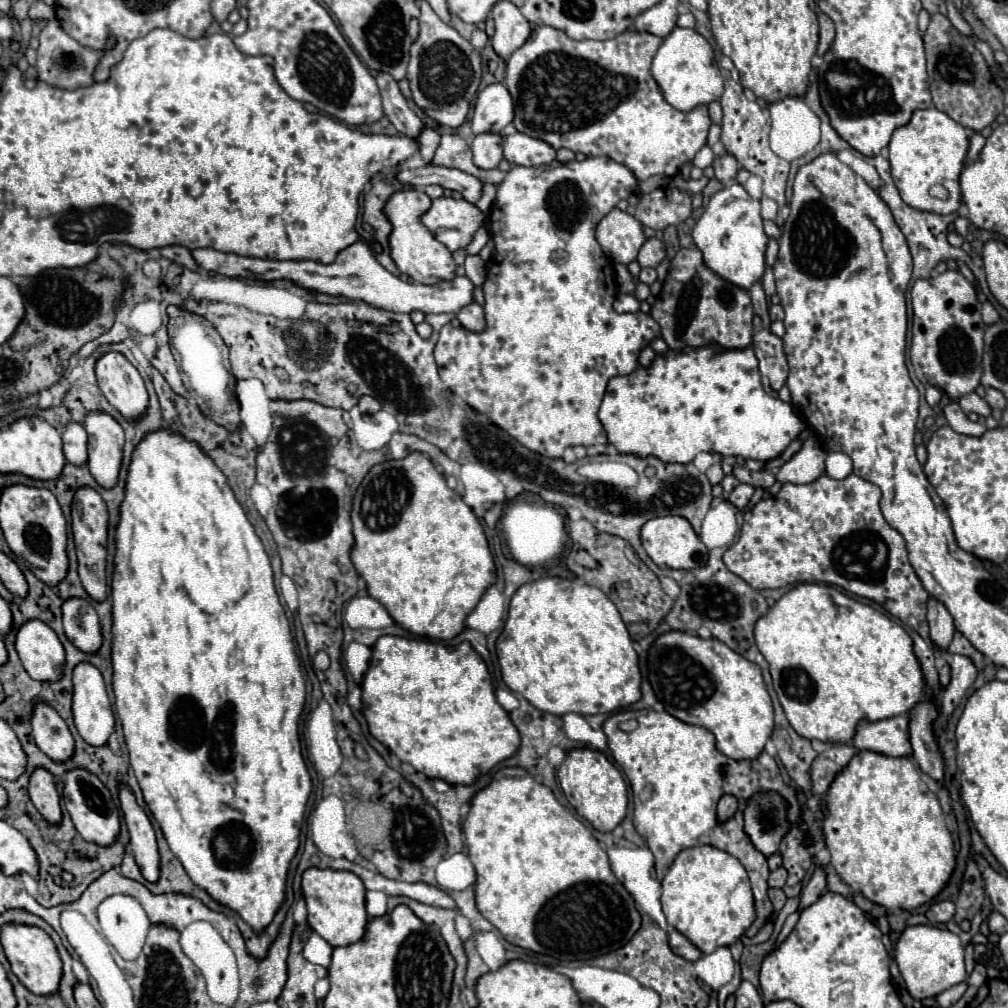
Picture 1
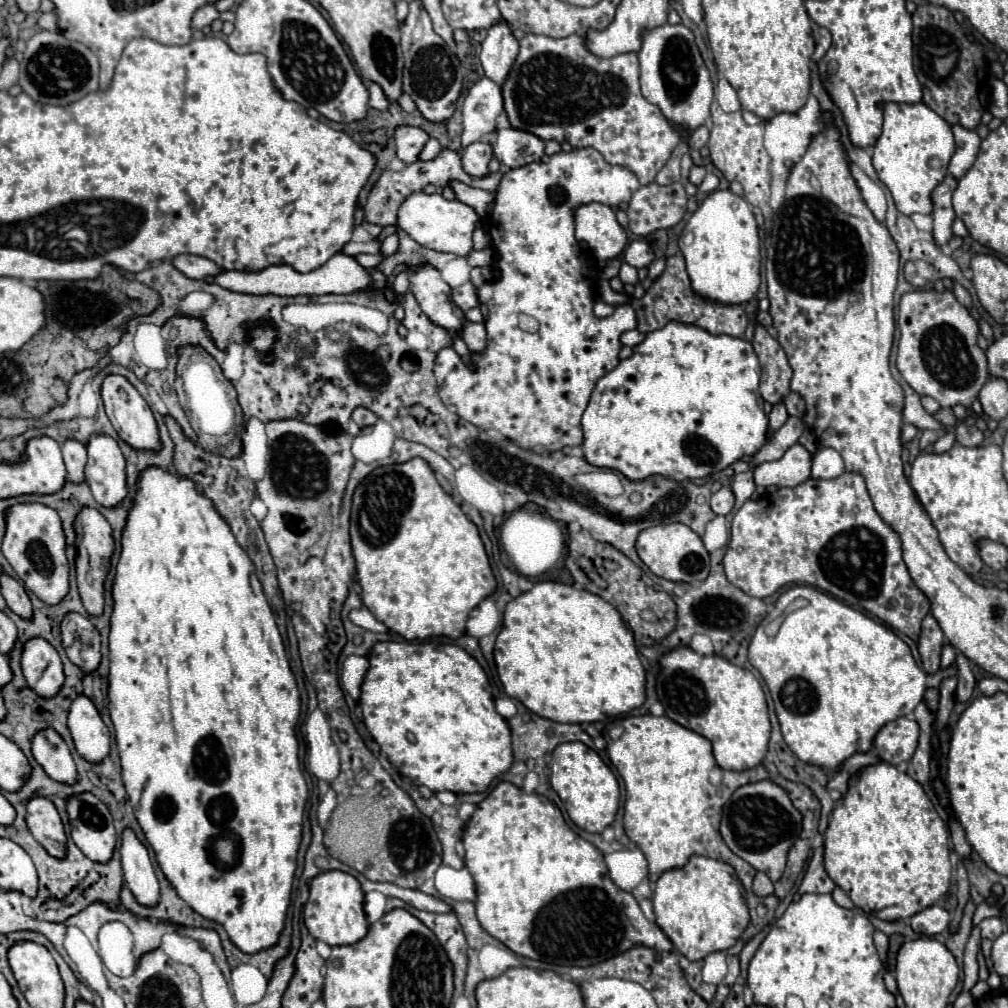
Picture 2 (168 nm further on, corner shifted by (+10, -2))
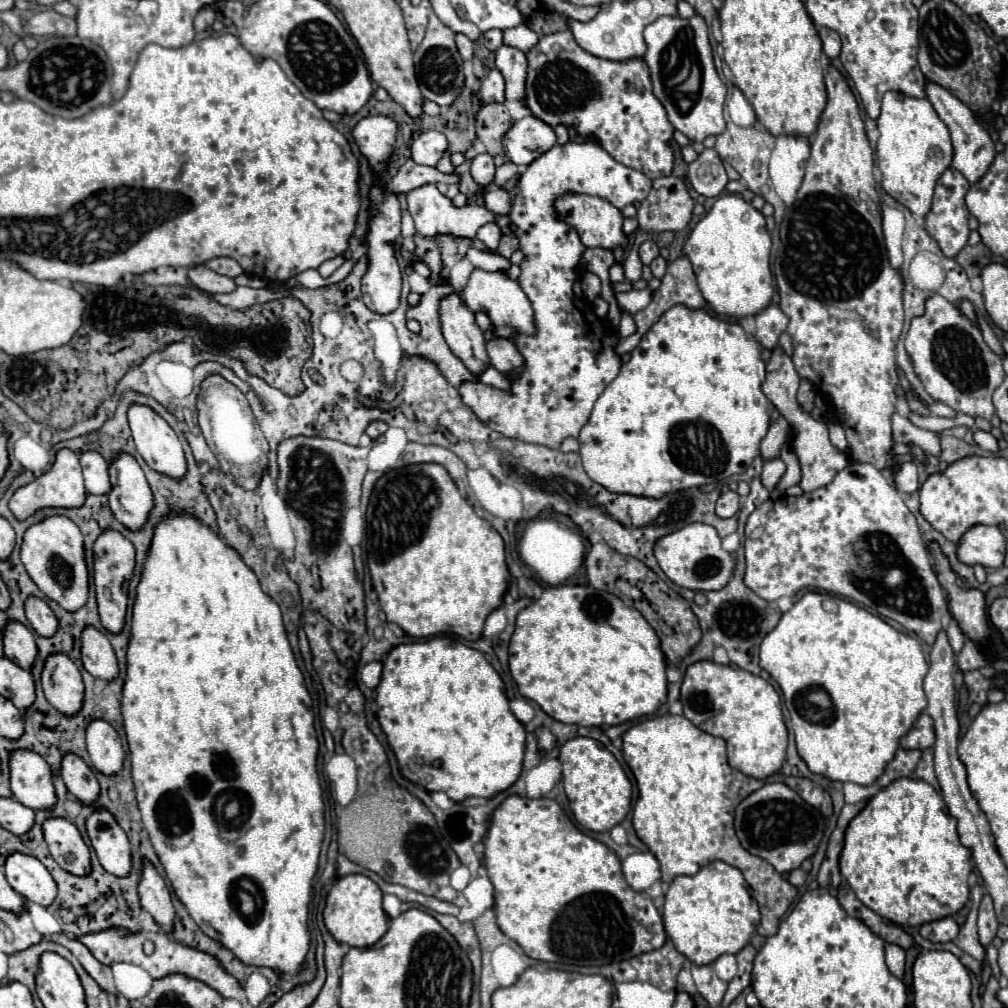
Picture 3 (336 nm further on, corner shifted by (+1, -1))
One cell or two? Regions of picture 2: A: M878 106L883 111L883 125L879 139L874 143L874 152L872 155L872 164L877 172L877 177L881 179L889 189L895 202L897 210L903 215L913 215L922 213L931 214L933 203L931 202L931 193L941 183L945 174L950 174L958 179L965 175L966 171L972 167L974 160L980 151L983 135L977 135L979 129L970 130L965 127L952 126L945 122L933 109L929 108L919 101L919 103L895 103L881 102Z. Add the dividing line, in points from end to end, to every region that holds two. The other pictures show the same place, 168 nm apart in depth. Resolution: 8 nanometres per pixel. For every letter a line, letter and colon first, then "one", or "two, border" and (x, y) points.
A: two, border (952, 126), (950, 128), (954, 138), (955, 149), (948, 161), (948, 173)

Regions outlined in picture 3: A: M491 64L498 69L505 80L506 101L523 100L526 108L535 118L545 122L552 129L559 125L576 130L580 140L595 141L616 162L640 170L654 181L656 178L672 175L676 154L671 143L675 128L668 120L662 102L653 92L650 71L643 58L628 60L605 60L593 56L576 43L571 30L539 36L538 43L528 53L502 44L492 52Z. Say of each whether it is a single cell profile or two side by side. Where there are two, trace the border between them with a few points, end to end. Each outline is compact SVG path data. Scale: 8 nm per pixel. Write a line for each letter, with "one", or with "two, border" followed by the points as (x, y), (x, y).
A: two, border (526, 53), (526, 74), (522, 99)

